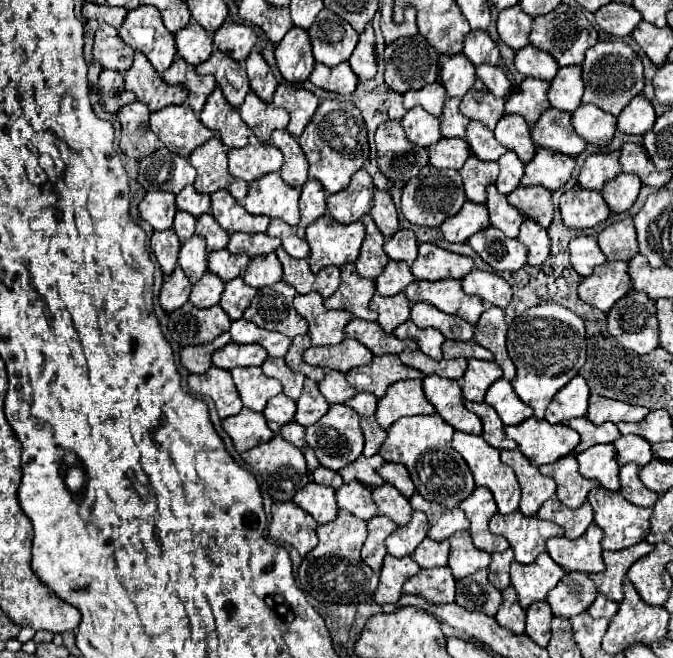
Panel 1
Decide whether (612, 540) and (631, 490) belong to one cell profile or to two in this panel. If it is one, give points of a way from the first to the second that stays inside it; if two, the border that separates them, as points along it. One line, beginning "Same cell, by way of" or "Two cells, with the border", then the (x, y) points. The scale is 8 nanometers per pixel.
Two cells, with the border (620, 491), (622, 493), (622, 496), (624, 496), (624, 498), (626, 498), (628, 502), (631, 502), (636, 506), (652, 508)

